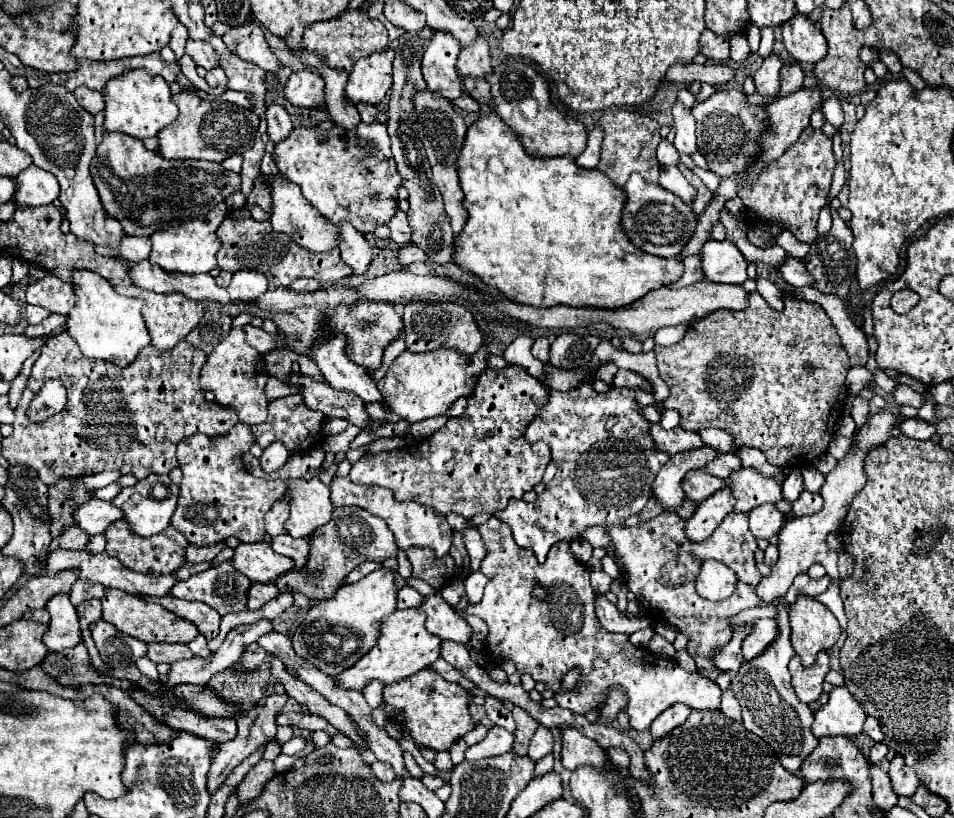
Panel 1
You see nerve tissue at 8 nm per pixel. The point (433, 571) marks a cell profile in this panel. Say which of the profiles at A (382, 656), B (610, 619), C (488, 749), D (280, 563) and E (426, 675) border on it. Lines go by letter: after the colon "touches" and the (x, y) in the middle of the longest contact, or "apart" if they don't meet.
A: apart
B: apart
C: apart
D: apart
E: apart

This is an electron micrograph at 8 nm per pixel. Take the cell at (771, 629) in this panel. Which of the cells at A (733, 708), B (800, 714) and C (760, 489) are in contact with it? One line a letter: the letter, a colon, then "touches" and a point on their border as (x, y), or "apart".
A: apart
B: touches (768, 645)
C: apart

